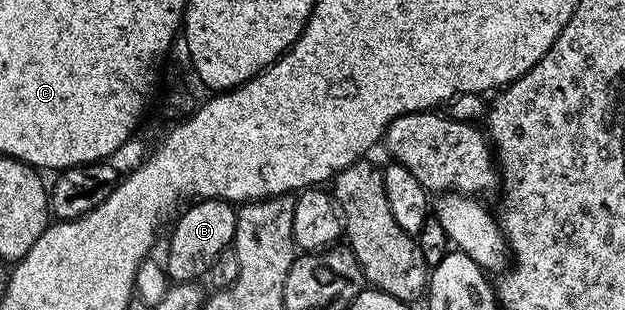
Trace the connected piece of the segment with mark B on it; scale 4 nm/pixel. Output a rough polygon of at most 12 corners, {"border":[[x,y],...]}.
{"border":[[197,199],[177,221],[163,266],[196,282],[233,244],[237,209]]}

